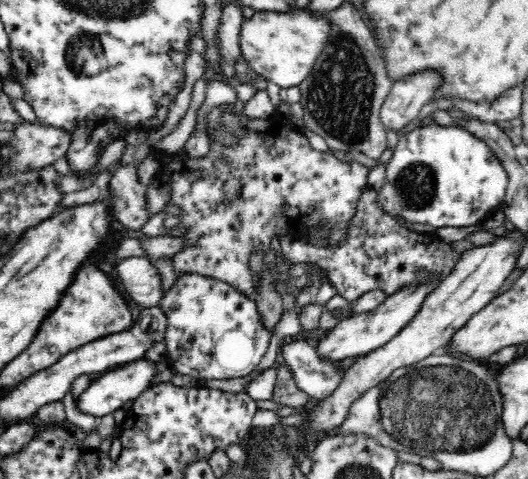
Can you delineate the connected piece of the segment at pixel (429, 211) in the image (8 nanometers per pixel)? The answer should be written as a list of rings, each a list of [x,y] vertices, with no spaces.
[[[429,124],[411,129],[398,137],[392,157],[387,163],[385,188],[380,193],[382,209],[392,217],[404,216],[410,222],[431,225],[435,228],[472,227],[485,220],[500,208],[509,186],[509,174],[501,158],[482,139],[459,126]]]

